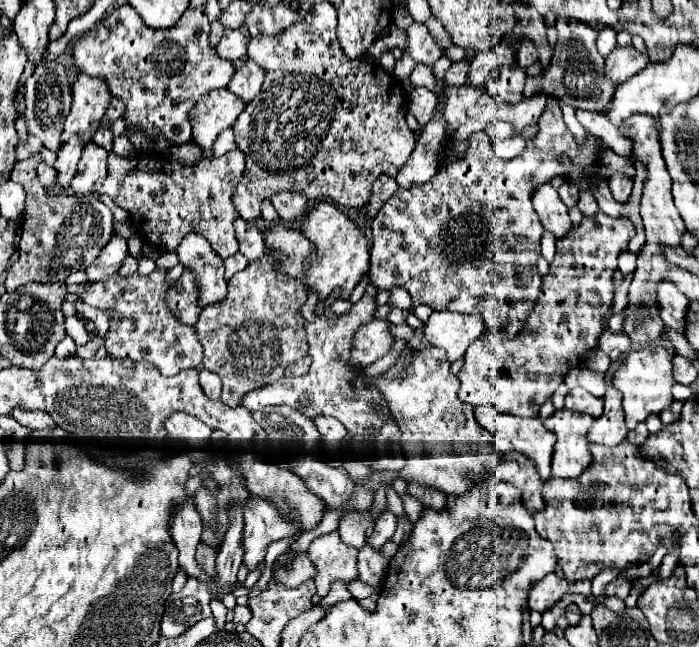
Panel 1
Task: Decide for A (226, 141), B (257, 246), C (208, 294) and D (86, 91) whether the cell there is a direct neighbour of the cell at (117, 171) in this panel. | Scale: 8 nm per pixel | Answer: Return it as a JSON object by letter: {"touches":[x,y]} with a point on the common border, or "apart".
{"A":{"touches":[225,153]},"B":{"touches":[235,235]},"C":{"touches":[205,238]},"D":"apart"}

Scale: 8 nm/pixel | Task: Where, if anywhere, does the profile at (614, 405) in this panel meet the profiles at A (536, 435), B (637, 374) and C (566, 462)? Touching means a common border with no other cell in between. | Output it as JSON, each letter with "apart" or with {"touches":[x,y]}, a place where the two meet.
{"A":"apart","B":{"touches":[621,403]},"C":{"touches":[588,430]}}

